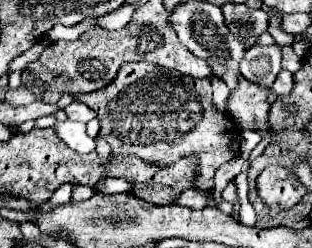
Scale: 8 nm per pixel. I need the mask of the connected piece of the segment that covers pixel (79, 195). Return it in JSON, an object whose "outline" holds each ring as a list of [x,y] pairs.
{"outline":[[[77,185],[73,189],[71,201],[79,202],[85,201],[91,198],[95,194],[95,190],[93,187],[85,186],[85,185]]]}

